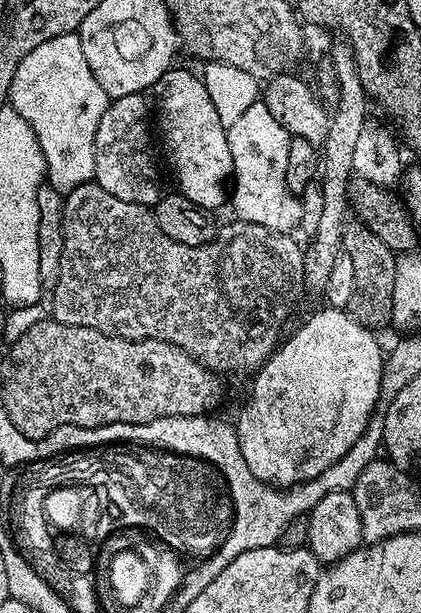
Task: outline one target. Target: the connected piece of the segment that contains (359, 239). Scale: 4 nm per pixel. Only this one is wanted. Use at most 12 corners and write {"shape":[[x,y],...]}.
{"shape":[[355,216],[342,253],[357,288],[351,318],[366,330],[392,325],[396,251]]}

